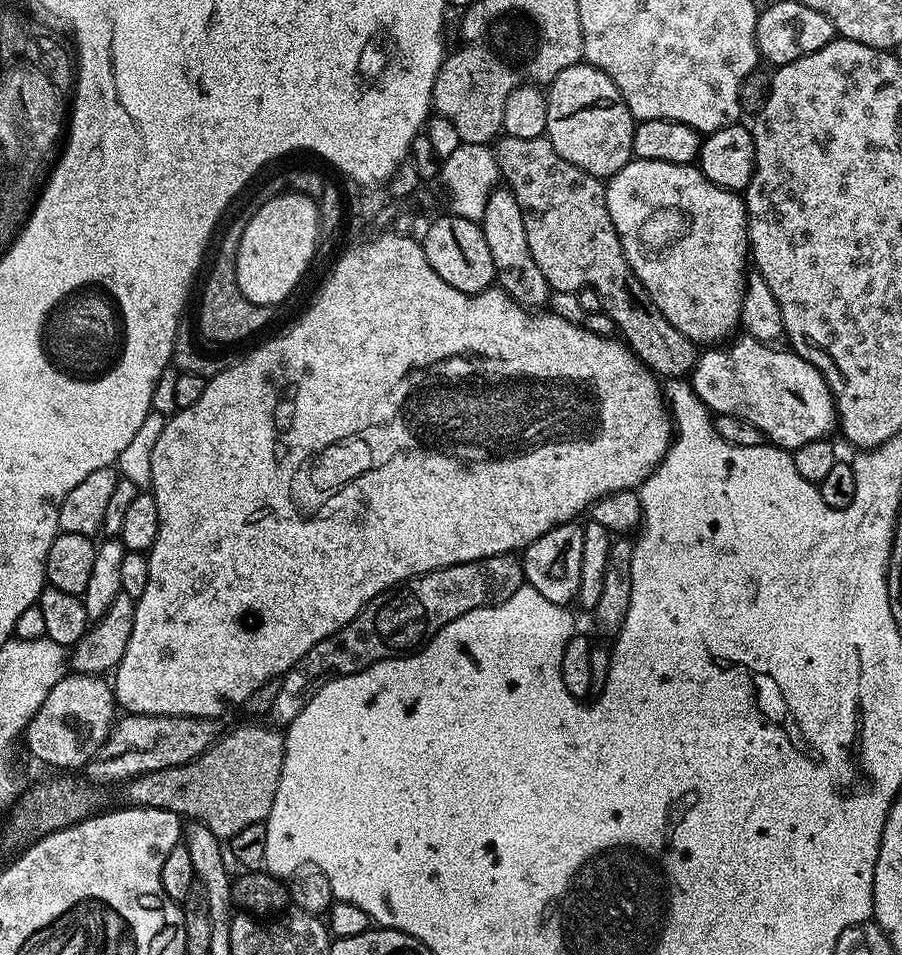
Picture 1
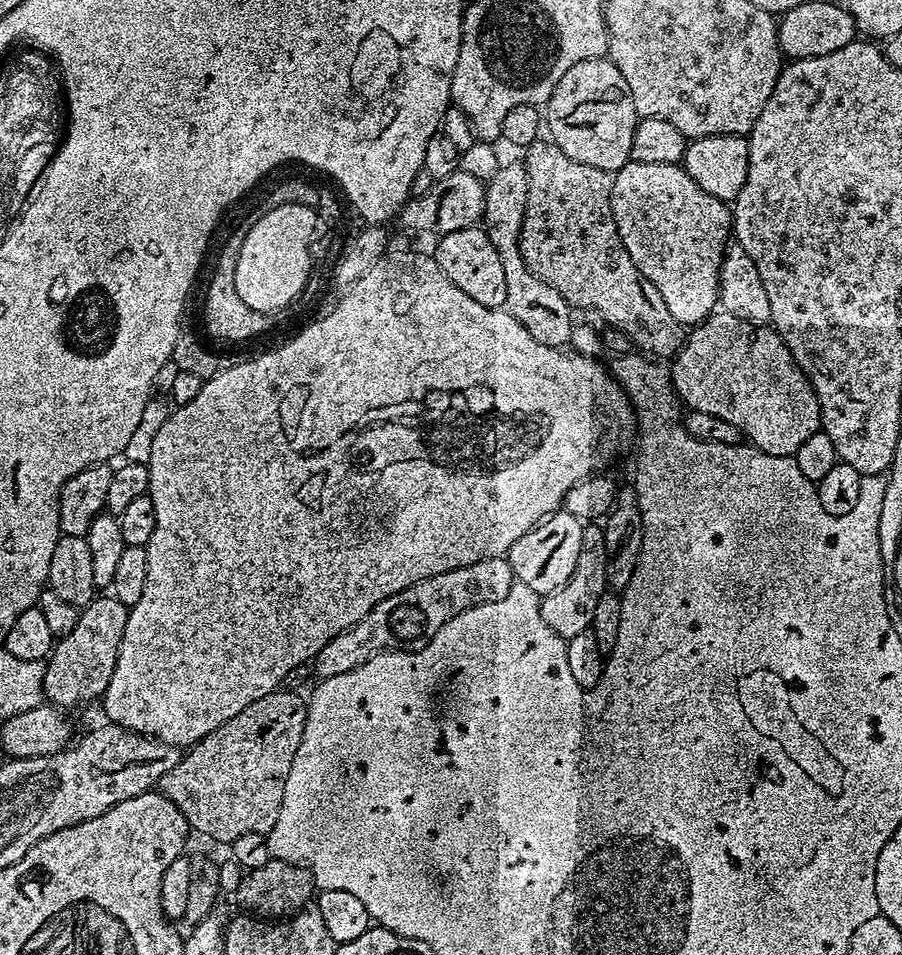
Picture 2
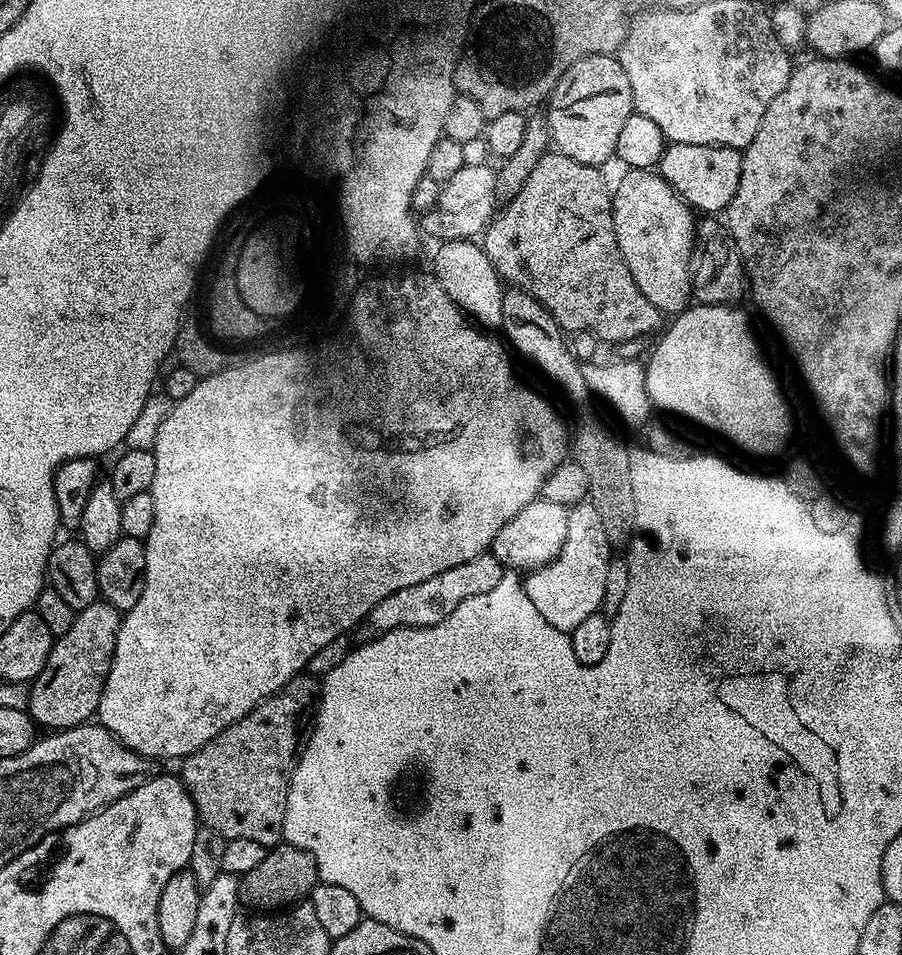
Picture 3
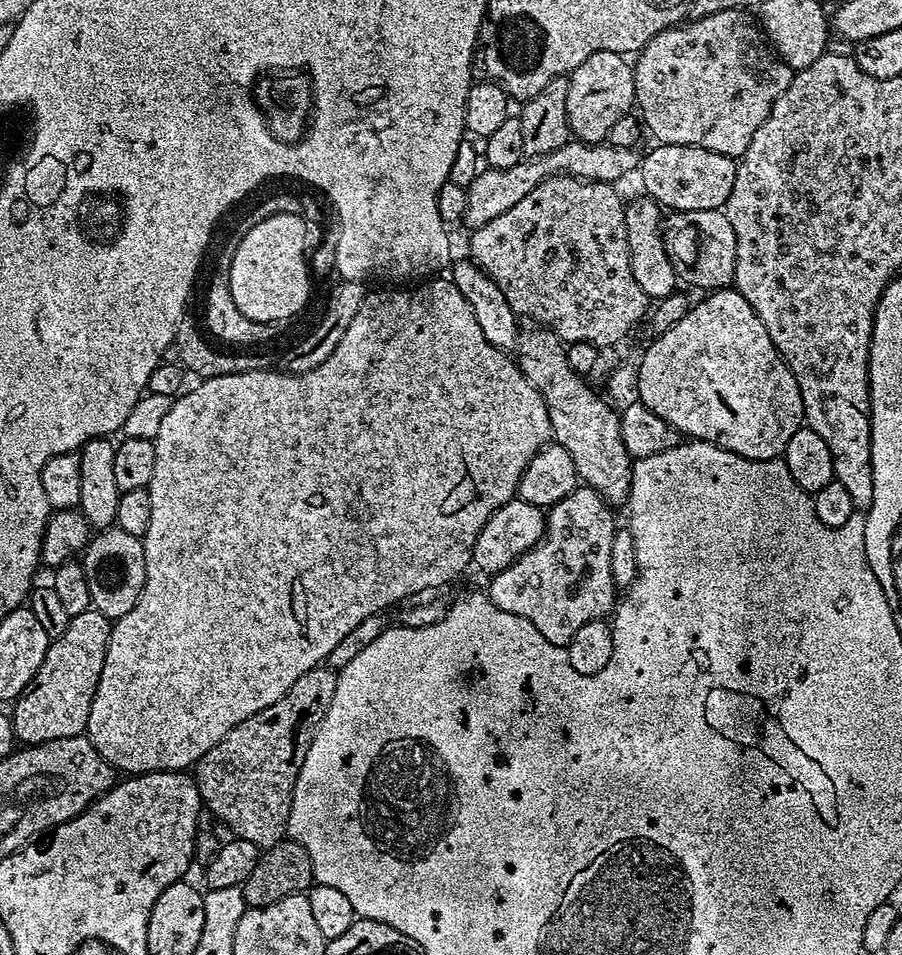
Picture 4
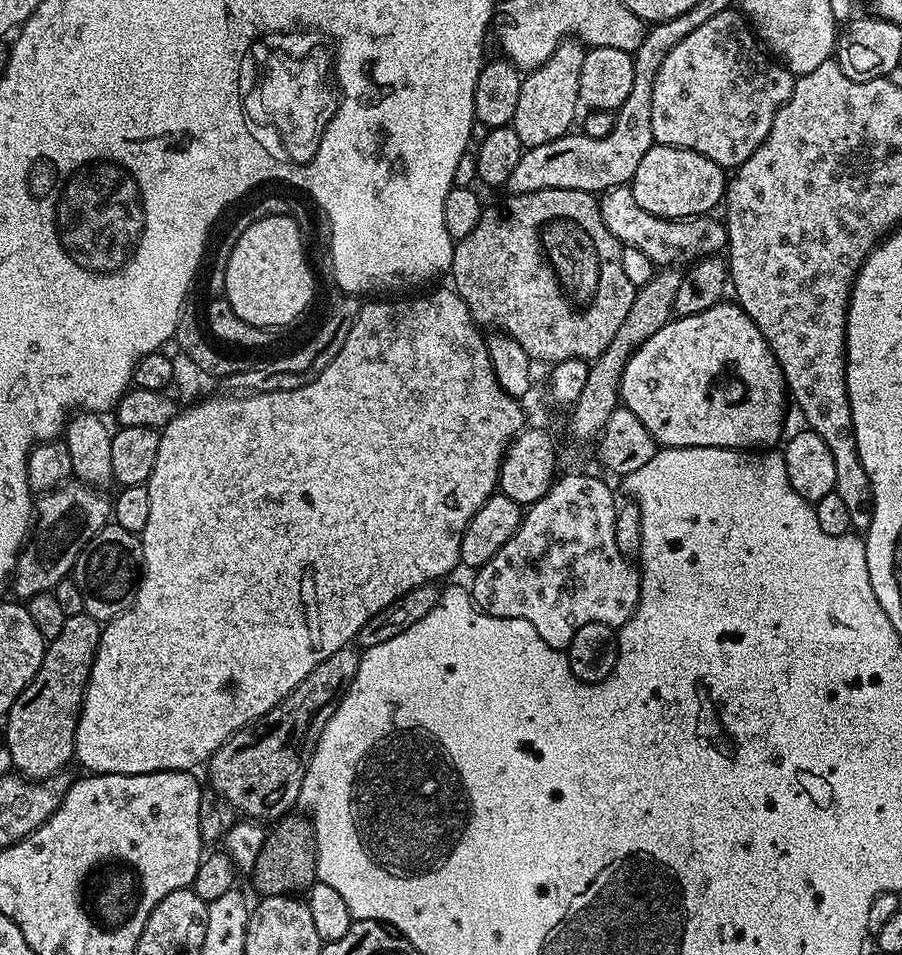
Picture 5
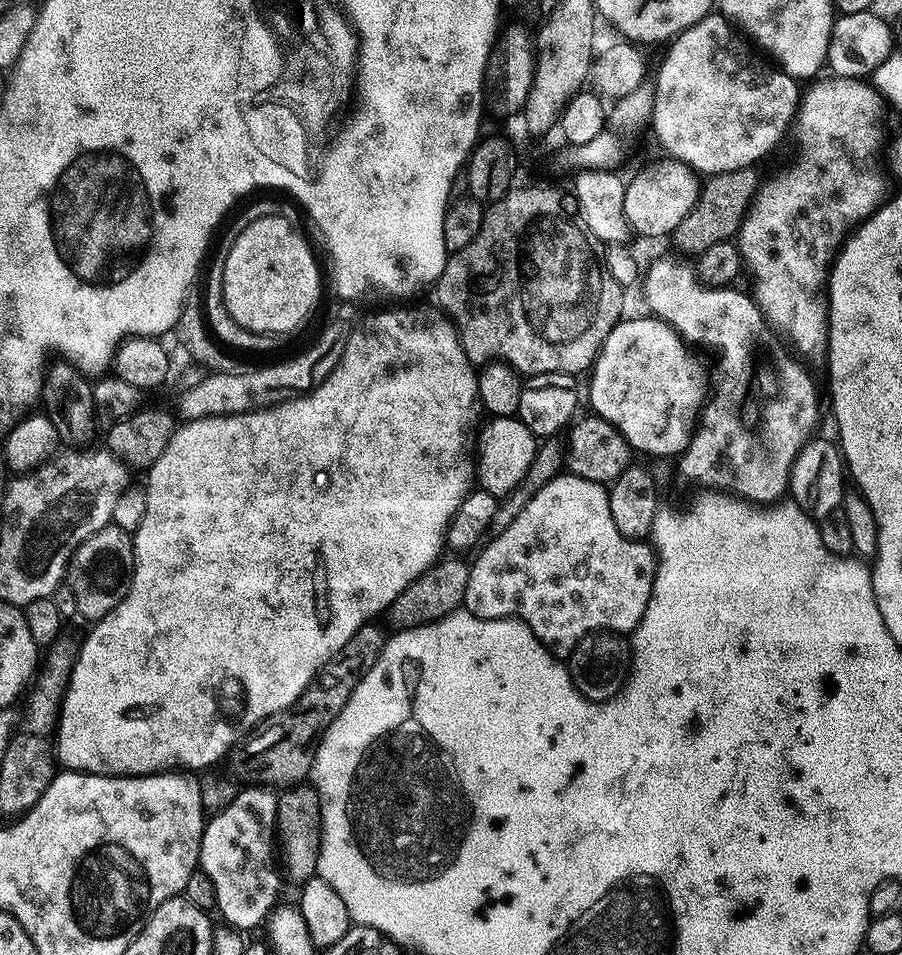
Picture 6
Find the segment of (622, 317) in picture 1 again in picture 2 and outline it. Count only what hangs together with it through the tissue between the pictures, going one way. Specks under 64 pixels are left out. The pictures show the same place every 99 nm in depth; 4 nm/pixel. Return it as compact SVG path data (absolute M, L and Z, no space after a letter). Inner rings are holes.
M537 138L523 149L522 156L528 175L528 189L520 249L526 266L530 266L530 270L538 274L538 278L554 286L554 290L558 290L558 294L562 294L562 298L573 309L598 310L601 321L607 327L617 328L628 335L641 353L653 358L675 357L686 339L685 325L679 324L674 314L670 314L654 282L650 282L638 270L638 266L634 266L618 234L618 226L612 213L613 173L594 170L594 166L586 166L582 162L574 162L574 158L566 158L566 154L562 154L562 150L548 138Z

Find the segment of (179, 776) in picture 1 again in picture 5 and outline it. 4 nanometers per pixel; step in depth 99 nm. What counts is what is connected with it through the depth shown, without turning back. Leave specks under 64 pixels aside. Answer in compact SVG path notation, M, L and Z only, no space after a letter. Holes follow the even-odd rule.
M352 646L334 650L334 654L326 658L326 662L314 666L314 670L310 670L310 674L306 674L306 678L298 682L296 689L286 696L281 704L276 704L265 716L259 716L254 723L235 732L216 751L212 759L207 761L206 769L208 768L208 776L212 779L211 791L226 798L226 802L230 802L230 806L234 806L241 817L250 820L275 822L280 817L289 815L297 807L302 790L302 778L308 769L318 738L322 730L326 730L326 722L330 722L330 714L338 710L338 702L358 674L360 657L361 653Z

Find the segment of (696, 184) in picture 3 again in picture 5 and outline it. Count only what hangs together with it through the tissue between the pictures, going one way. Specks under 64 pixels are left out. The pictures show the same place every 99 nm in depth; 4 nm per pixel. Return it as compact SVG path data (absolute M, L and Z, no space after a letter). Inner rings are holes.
M653 143L650 150L646 150L638 170L634 170L634 178L630 181L634 194L634 202L646 210L646 214L654 214L658 218L667 220L686 220L690 216L702 216L711 213L712 208L721 207L726 196L726 172L720 165L715 164L700 152L689 148L675 148L669 144Z

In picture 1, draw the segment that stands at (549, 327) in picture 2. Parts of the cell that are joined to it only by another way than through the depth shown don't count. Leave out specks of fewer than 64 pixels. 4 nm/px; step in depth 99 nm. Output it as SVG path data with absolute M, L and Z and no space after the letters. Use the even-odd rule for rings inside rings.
M497 186L486 202L484 219L479 221L484 232L486 246L490 246L490 254L494 257L496 267L495 283L503 288L508 296L512 296L523 308L540 310L549 303L550 289L546 282L546 274L538 270L538 262L534 262L534 254L530 254L530 242L526 242L526 222L524 211L518 204L518 198L507 186Z

